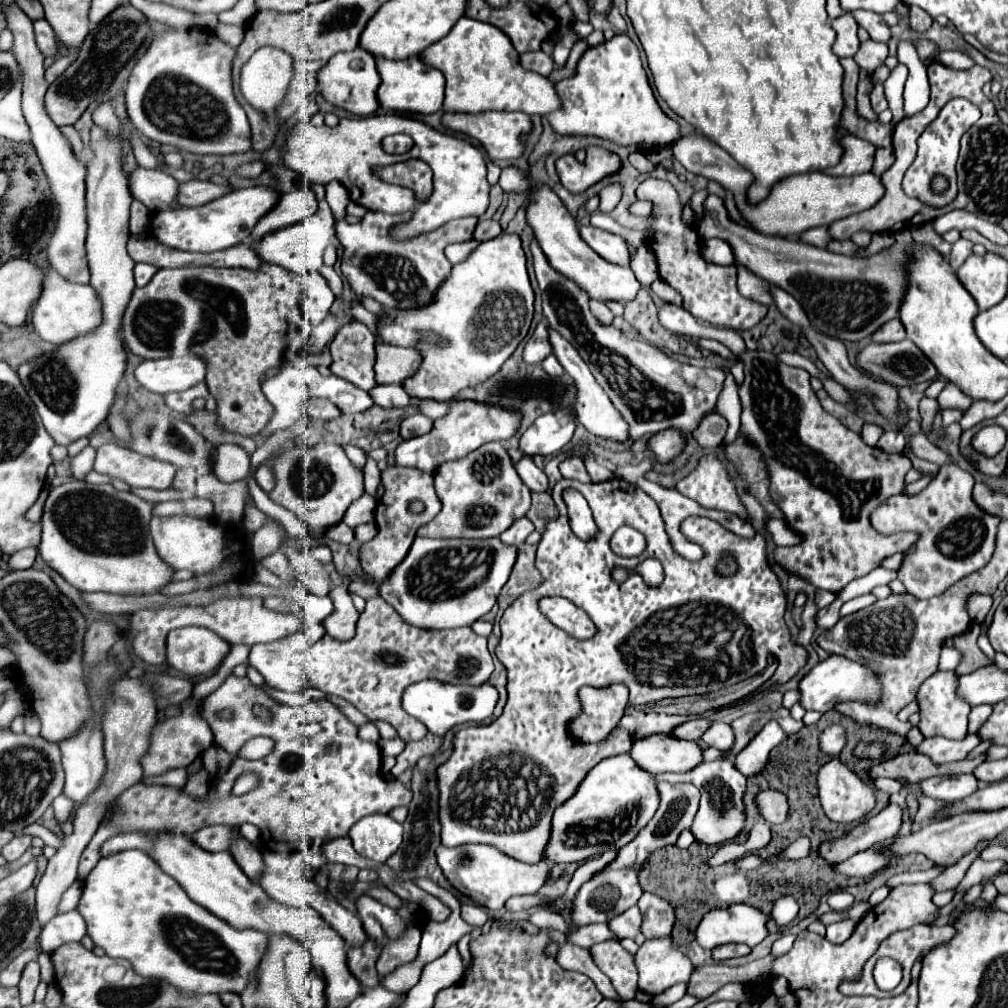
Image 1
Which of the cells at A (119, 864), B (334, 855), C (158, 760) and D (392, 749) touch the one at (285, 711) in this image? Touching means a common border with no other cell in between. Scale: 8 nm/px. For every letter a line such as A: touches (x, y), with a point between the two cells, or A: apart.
A: touches (92, 868)
B: touches (335, 837)
C: touches (206, 723)
D: touches (379, 749)

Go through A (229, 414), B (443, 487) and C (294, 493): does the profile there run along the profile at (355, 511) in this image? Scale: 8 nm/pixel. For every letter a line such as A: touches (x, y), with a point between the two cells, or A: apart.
A: apart
B: apart
C: touches (350, 504)

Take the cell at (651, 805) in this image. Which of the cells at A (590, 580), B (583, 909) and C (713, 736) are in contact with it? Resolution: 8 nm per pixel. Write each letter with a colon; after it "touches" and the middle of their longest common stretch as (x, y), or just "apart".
A: touches (571, 797)
B: touches (650, 820)
C: apart

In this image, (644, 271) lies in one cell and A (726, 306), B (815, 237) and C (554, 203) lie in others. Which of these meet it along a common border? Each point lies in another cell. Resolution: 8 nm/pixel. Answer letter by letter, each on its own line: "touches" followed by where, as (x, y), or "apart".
A: touches (654, 259)
B: apart
C: touches (635, 276)

